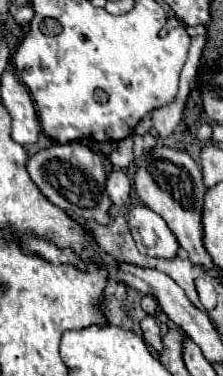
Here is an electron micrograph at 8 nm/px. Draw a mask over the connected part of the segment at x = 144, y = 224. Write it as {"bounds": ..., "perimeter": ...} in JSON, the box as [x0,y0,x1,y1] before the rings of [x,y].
{"bounds":[127,205,179,257],"perimeter":[[[137,205],[129,209],[127,223],[137,249],[149,257],[175,257],[179,243],[169,231],[167,223],[147,205]]]}

